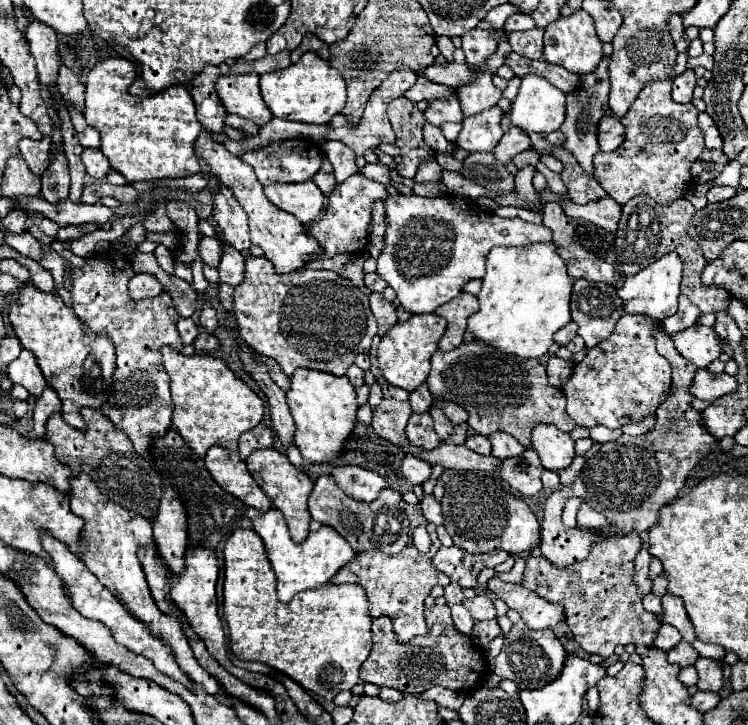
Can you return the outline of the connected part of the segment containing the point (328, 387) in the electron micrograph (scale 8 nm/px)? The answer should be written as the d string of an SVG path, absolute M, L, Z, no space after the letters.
M297 369L289 381L291 387L287 391L287 405L297 427L295 445L307 463L323 463L335 459L343 451L343 443L357 421L355 387L347 377L335 377L331 373L313 369Z

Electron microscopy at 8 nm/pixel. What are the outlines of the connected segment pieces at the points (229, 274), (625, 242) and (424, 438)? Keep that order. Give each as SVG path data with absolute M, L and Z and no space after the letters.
M223 245L223 257L219 265L221 283L229 283L237 287L243 283L243 277L245 277L245 257L237 249Z
M635 197L623 205L619 229L615 233L615 247L617 247L617 271L621 275L633 275L659 259L669 251L677 251L683 257L683 295L691 299L701 311L715 313L719 309L727 309L731 303L729 291L725 287L705 287L701 283L701 271L707 265L705 255L701 255L701 247L697 241L689 239L689 221L695 215L695 207L687 199L679 199L667 207L657 205L649 197Z
M429 411L425 413L413 413L409 417L407 423L407 435L409 441L423 447L423 449L435 449L441 441L437 437L437 433L433 431L433 419L429 415Z

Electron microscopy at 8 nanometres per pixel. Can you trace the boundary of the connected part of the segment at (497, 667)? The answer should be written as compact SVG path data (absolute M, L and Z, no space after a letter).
M517 621L513 629L505 635L505 645L501 653L493 661L489 661L489 669L501 675L503 679L515 681L519 689L539 689L559 675L563 661L565 661L565 649L551 629L533 631L525 625L525 621Z

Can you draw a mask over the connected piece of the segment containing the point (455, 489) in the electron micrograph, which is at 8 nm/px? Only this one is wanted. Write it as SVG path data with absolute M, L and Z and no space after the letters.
M461 471L453 475L445 485L441 507L447 533L457 547L469 553L503 549L511 555L519 555L541 545L541 525L529 505L523 499L509 495L493 477L487 477L481 471Z

